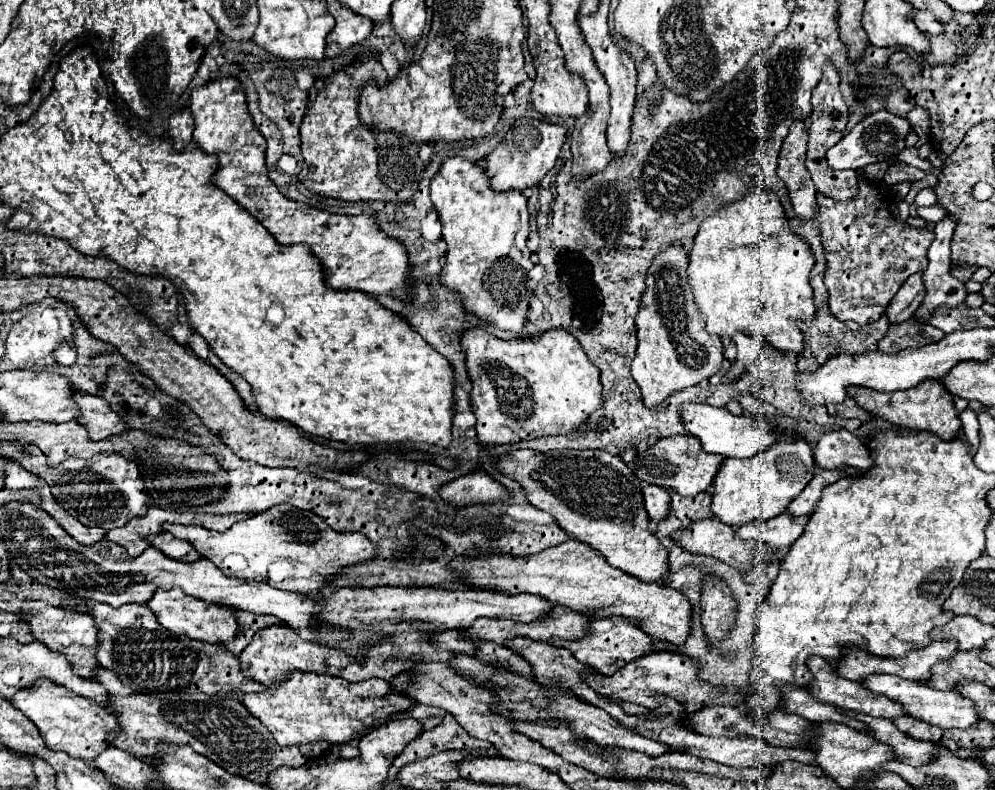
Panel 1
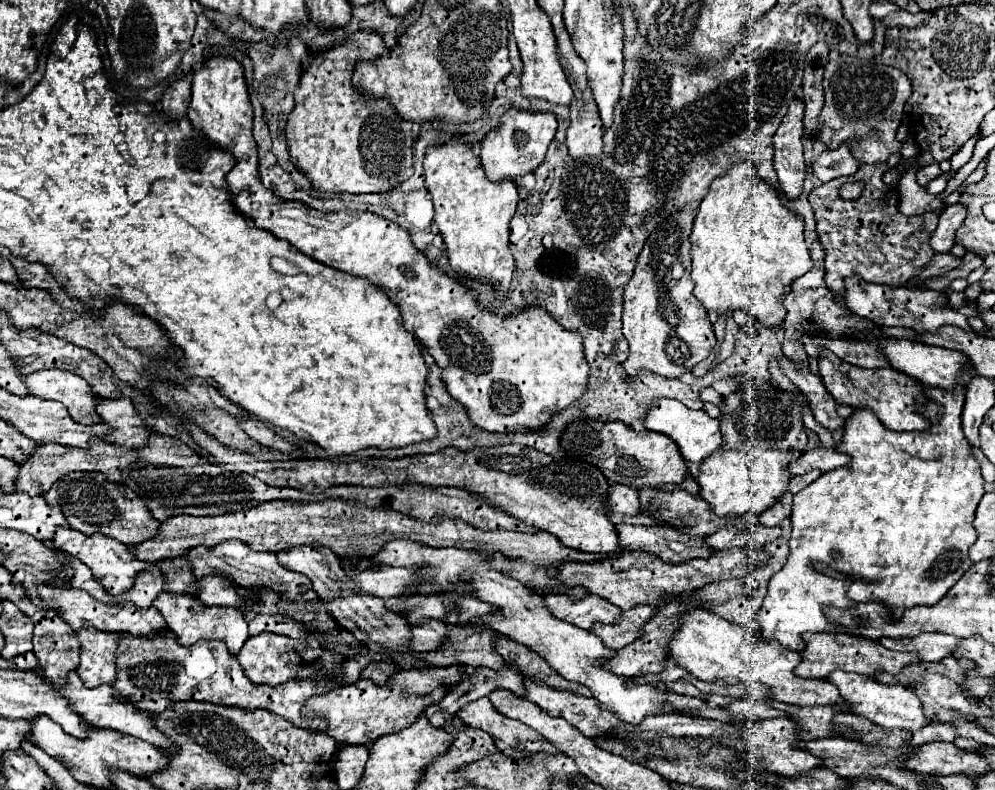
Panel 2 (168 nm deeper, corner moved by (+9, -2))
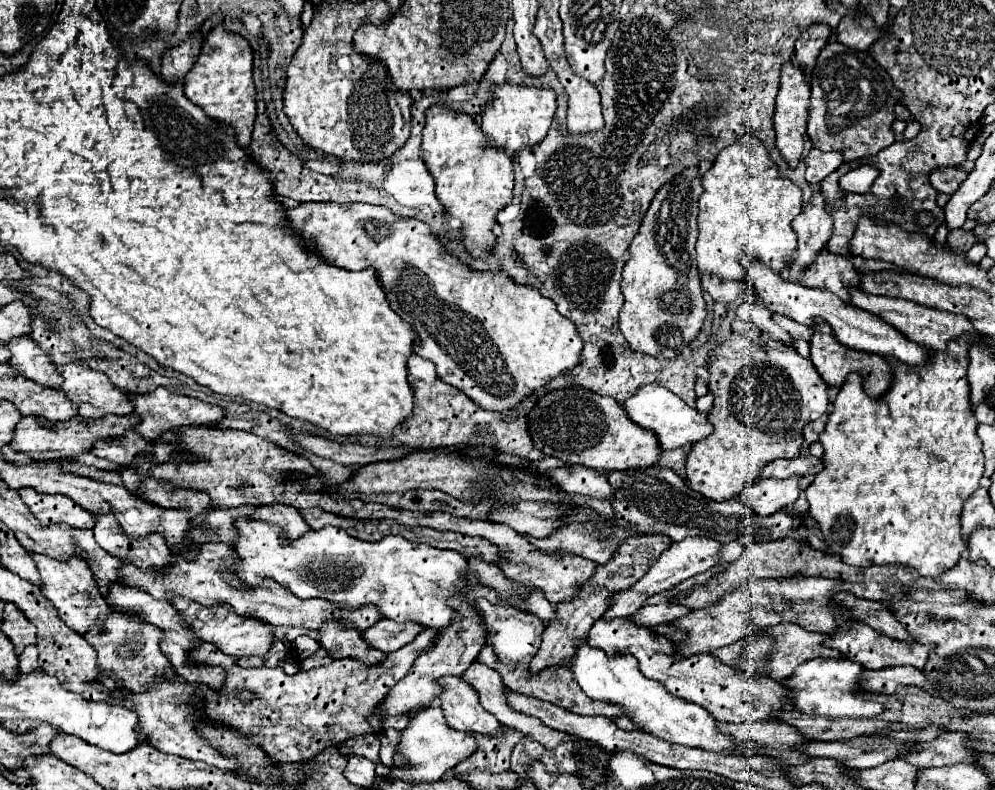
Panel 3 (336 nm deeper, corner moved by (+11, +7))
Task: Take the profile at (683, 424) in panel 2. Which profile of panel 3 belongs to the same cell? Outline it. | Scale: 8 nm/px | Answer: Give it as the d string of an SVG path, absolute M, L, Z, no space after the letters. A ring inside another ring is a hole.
M644 385L640 387L634 397L630 397L626 403L624 403L624 411L628 413L628 417L644 427L644 429L650 429L656 433L658 441L660 441L660 447L662 449L680 449L680 447L692 447L696 441L702 441L704 437L708 437L714 427L712 423L708 421L706 415L702 415L700 411L696 411L694 407L688 407L678 395L674 395L672 391L668 391L666 387L662 385Z

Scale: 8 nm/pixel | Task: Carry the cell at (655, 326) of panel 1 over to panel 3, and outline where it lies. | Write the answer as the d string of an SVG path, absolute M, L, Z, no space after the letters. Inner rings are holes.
M690 167L682 171L680 175L676 175L656 193L636 237L630 243L630 259L626 261L624 273L622 273L624 307L620 309L620 331L634 351L640 351L652 357L674 359L702 331L702 325L706 319L706 303L702 297L700 277L696 271L696 251L694 251L694 243L698 239L696 215L698 215L700 195L702 195L702 185L700 185L700 175L696 167Z

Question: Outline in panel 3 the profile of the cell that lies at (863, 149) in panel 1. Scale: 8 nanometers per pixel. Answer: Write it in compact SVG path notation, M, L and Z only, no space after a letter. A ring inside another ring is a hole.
M814 147L804 157L804 163L806 163L806 181L816 185L842 165L842 153L824 153Z

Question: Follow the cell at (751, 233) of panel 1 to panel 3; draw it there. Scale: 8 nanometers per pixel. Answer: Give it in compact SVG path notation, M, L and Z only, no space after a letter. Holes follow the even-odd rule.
M750 135L722 149L714 165L702 175L704 193L698 199L698 275L716 275L722 281L744 281L740 255L754 255L776 273L784 275L798 257L792 219L802 211L802 191L780 177L766 147Z

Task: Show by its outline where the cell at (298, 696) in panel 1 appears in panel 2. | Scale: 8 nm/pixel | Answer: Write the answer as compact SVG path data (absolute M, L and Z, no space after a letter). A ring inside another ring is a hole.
M446 666L446 668L422 668L422 670L400 670L384 686L374 684L372 680L358 680L350 686L340 686L330 690L324 696L316 696L304 704L304 714L320 714L328 718L326 734L332 736L338 744L368 744L380 736L408 728L420 718L420 714L430 706L438 704L448 688L456 686L462 680L464 666Z

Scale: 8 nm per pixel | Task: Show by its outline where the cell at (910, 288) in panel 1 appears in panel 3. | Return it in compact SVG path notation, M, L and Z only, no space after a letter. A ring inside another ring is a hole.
M954 229L952 233L950 233L950 239L948 239L948 243L946 243L946 247L950 247L954 253L958 253L958 255L962 255L962 253L966 253L972 245L976 245L978 241L976 241L976 237L972 235L972 231L962 231L962 229Z

